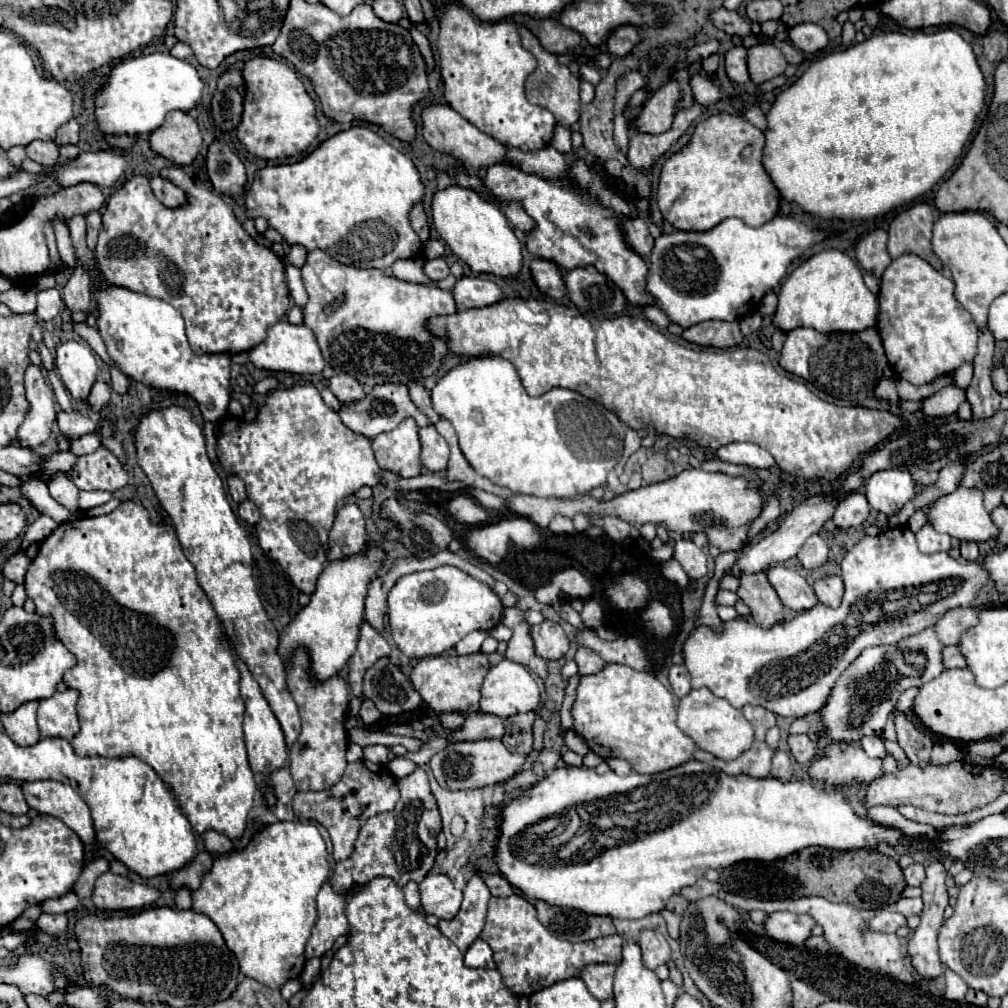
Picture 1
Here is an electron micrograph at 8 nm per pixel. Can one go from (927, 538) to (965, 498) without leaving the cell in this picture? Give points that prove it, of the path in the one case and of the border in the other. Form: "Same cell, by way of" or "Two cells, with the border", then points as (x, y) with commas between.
Two cells, with the border (928, 522), (931, 522), (935, 526), (935, 529), (937, 531), (950, 535), (954, 541)

